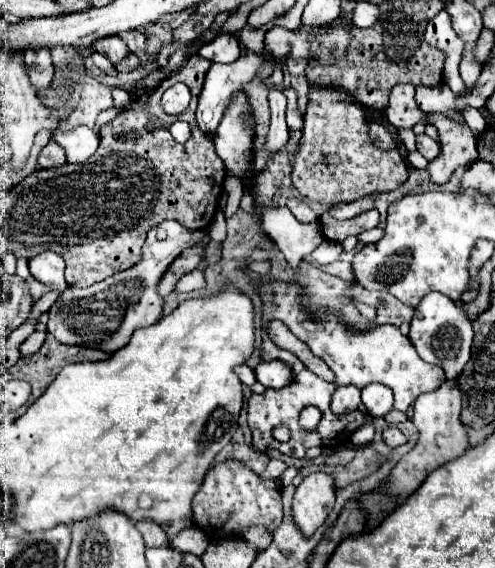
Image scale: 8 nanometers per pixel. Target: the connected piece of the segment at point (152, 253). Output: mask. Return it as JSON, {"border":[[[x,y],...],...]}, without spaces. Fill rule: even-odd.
{"border":[[[164,221],[156,225],[146,237],[140,263],[132,265],[128,271],[116,273],[100,283],[94,283],[94,287],[68,287],[48,311],[48,333],[52,333],[56,341],[64,345],[80,345],[100,349],[106,353],[116,353],[118,349],[128,345],[136,329],[148,327],[162,317],[164,299],[158,293],[158,283],[172,265],[172,261],[184,249],[202,241],[202,237],[204,231],[188,231],[184,225],[176,221]]]}

